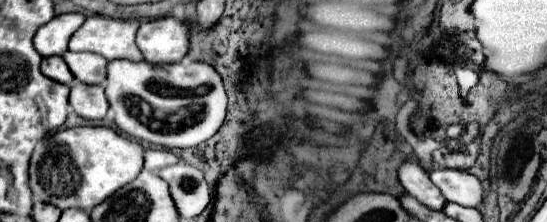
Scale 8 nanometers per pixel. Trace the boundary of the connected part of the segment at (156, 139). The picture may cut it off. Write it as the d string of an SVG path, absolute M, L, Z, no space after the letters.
M129 59L109 61L105 95L115 111L115 123L121 131L141 141L151 139L151 143L165 149L197 147L211 139L225 121L227 109L221 75L203 61L161 65Z

